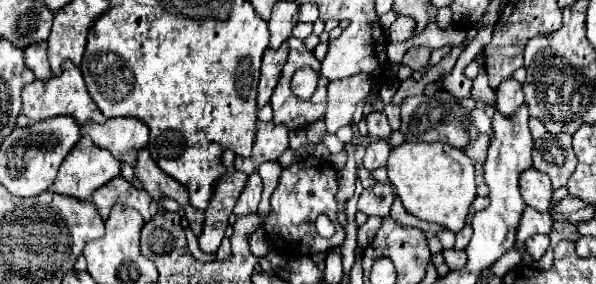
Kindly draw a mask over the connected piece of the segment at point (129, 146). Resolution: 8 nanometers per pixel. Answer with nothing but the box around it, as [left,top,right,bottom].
[82,118,148,166]

